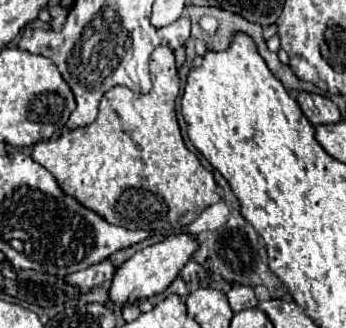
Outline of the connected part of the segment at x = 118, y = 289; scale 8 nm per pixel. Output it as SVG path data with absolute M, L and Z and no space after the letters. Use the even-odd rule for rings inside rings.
M180 233L180 235L170 235L162 239L160 243L154 243L134 253L128 261L120 265L120 271L116 271L112 279L112 287L110 287L110 301L114 305L124 305L128 301L146 299L156 293L162 293L178 277L180 269L184 269L184 265L192 259L196 251L198 251L198 239L194 235Z

